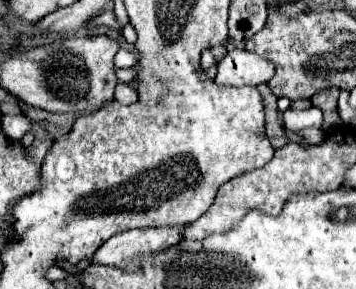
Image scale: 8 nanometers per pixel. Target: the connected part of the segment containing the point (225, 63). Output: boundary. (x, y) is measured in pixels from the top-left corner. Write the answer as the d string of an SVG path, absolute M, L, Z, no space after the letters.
M244 48L230 50L218 64L214 82L218 86L258 86L274 76L274 64Z

